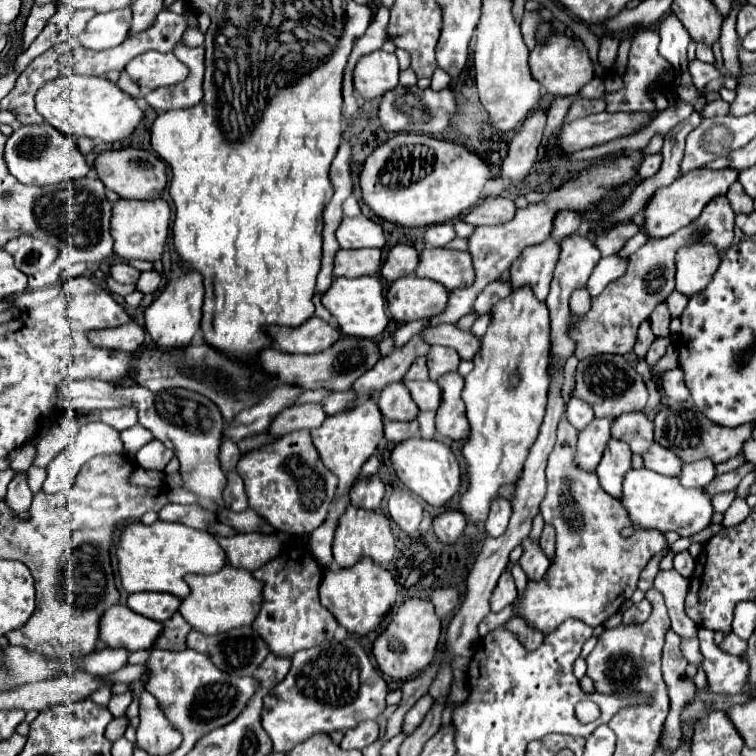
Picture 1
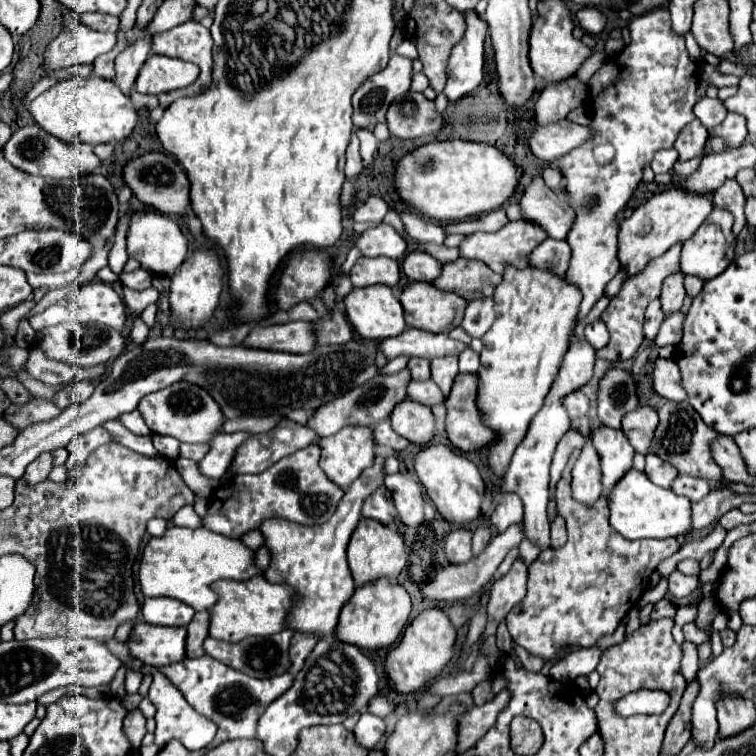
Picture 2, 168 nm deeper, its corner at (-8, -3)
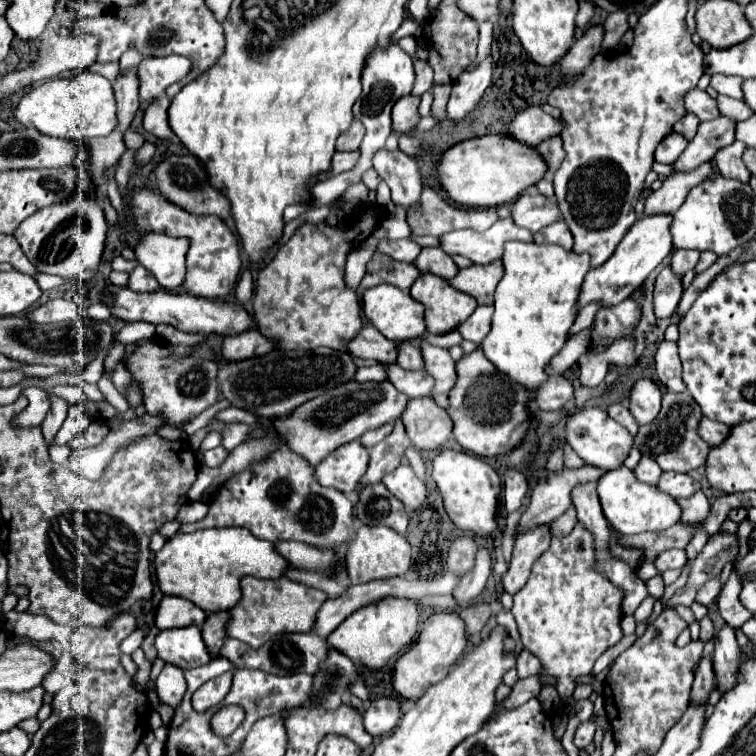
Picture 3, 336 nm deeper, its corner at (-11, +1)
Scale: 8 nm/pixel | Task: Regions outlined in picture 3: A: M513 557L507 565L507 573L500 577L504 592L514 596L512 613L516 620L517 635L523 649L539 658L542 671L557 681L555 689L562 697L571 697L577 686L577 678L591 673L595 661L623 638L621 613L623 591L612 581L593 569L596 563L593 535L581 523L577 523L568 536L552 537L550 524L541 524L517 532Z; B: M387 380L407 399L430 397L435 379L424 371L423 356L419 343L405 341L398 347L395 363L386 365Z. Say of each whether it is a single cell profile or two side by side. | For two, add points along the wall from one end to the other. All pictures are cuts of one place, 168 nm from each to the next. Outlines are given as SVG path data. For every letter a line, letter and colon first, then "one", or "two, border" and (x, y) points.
A: two, border (553, 539), (548, 548), (532, 564), (526, 581), (513, 595)
B: two, border (395, 363), (406, 369), (423, 369)

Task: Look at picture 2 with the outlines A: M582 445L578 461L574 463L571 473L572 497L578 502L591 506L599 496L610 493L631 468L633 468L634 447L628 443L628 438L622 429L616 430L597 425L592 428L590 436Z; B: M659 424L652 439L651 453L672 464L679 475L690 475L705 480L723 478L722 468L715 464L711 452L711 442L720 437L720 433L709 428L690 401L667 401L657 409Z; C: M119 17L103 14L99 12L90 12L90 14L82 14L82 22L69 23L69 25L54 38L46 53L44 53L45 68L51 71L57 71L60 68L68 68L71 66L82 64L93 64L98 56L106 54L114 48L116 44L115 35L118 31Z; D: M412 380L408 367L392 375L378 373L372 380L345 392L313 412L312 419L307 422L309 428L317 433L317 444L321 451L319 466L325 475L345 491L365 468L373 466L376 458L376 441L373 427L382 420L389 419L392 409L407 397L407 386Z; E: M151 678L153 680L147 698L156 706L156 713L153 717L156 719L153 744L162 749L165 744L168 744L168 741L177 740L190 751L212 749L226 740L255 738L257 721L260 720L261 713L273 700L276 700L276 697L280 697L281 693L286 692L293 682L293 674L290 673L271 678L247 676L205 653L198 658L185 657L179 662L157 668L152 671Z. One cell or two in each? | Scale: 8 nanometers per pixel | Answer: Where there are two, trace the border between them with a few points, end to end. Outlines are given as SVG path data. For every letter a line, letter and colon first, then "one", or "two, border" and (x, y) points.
A: two, border (590, 436), (589, 441), (596, 451), (599, 460), (600, 483), (604, 493)
B: one
C: two, border (82, 23), (97, 31), (114, 33)
D: two, border (372, 427), (360, 425), (344, 426), (335, 434), (318, 438)
E: two, border (155, 670), (175, 687), (194, 710), (213, 721), (216, 732), (208, 747)

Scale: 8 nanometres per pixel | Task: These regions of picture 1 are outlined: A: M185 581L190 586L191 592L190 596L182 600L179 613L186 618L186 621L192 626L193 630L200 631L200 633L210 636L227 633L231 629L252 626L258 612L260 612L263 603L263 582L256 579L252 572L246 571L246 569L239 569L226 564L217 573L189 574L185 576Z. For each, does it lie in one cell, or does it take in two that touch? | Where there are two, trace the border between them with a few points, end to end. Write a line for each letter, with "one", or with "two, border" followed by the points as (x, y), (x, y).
A: one

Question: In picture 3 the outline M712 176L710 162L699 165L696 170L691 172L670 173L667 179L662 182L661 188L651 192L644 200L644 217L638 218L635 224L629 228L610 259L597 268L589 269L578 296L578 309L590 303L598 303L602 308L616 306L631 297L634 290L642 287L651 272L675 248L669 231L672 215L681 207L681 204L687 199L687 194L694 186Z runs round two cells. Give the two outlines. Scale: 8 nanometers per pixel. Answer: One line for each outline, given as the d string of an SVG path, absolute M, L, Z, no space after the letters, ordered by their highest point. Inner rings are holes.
M705 162L701 164L691 172L674 172L668 175L667 179L662 182L661 188L659 190L654 190L649 194L648 198L644 201L643 216L654 216L654 215L673 215L674 212L681 207L681 204L687 199L687 194L694 186L697 186L703 180L706 180L707 177L712 177L712 167L710 162Z
M672 215L638 218L635 224L629 228L625 237L621 239L610 259L597 268L591 267L587 272L578 296L578 309L590 303L598 303L602 308L616 306L631 297L634 290L642 287L651 272L675 248L669 231L671 222Z

